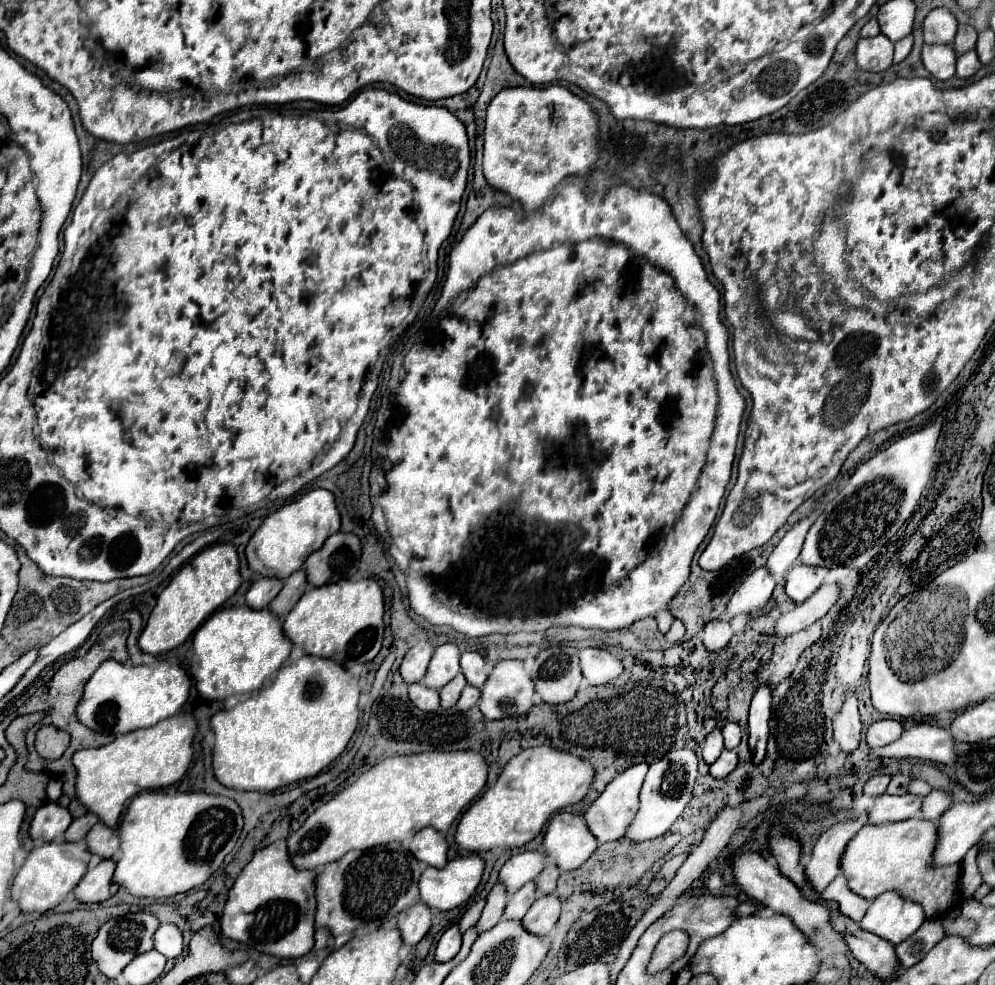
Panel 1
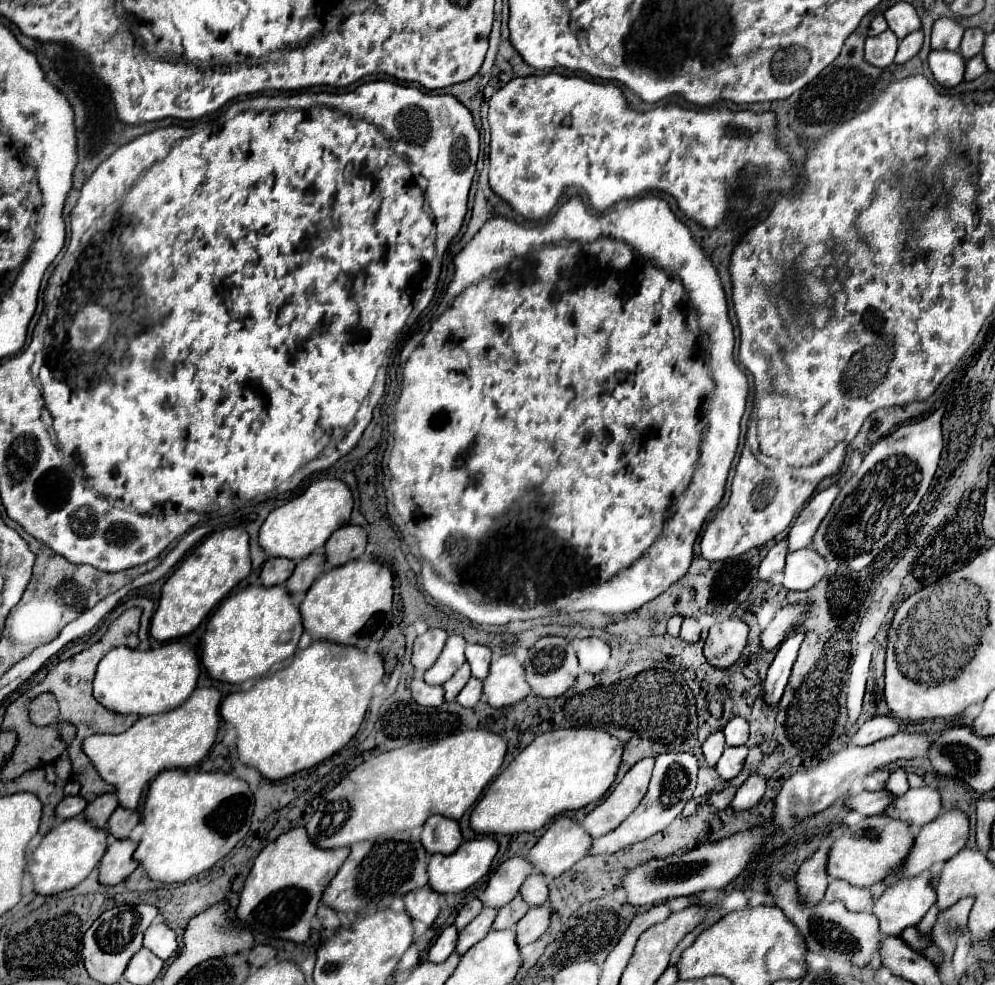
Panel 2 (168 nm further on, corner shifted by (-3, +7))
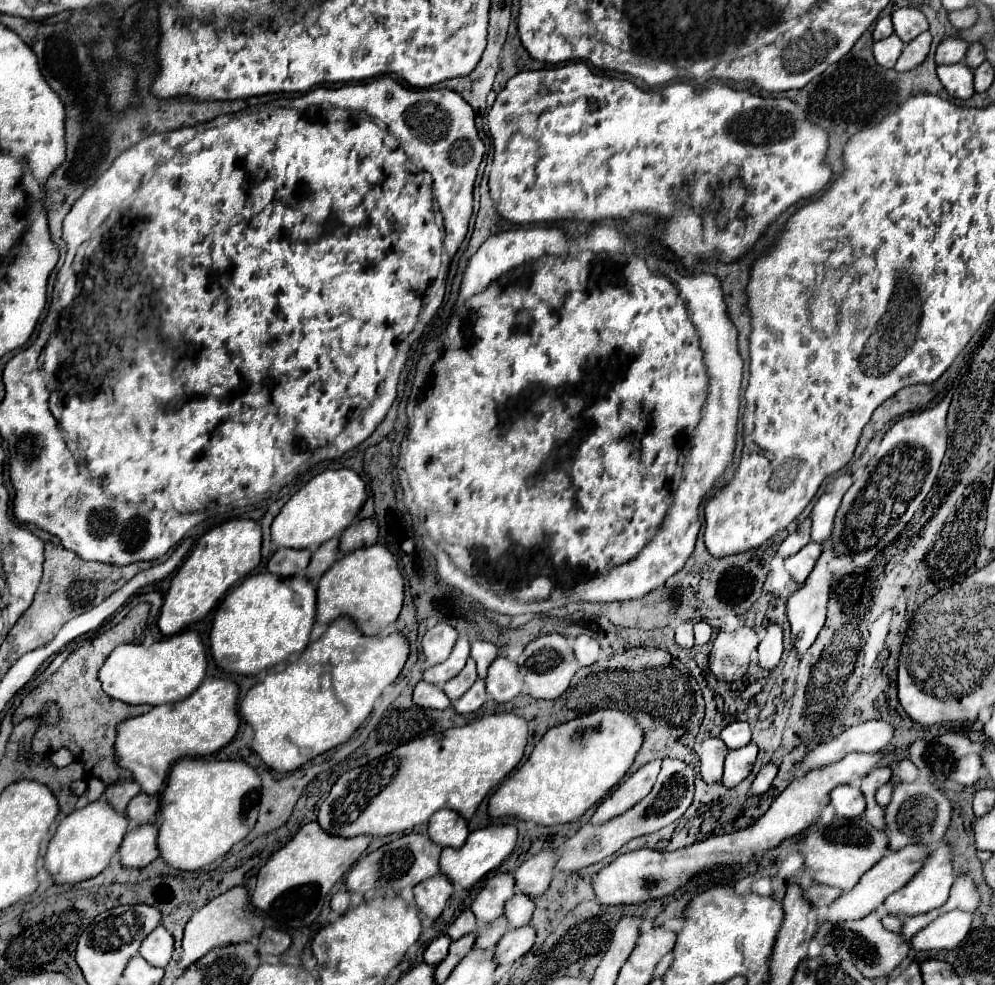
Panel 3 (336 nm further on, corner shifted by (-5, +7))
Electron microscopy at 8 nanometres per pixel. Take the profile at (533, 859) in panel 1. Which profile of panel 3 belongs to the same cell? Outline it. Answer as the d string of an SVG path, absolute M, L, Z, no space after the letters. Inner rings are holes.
M496 872L490 876L472 904L472 912L476 914L478 924L488 924L502 916L506 900L514 896L514 888L516 882L512 872Z

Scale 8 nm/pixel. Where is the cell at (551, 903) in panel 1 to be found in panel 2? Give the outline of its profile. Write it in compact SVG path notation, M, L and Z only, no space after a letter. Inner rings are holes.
M546 904L538 906L538 908L530 908L516 924L518 948L524 948L526 944L538 940L546 932L548 924L550 924L550 908Z

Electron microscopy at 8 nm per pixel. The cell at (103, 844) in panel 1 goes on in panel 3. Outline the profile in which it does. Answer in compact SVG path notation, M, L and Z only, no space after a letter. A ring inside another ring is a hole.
M138 794L136 798L130 800L130 804L126 808L126 816L134 824L148 824L148 822L154 822L156 810L158 810L158 798L156 796Z

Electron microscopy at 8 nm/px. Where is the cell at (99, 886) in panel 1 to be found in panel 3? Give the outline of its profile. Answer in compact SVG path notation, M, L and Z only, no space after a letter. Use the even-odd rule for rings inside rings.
M146 824L132 828L120 844L120 864L124 868L146 868L156 856L156 826Z

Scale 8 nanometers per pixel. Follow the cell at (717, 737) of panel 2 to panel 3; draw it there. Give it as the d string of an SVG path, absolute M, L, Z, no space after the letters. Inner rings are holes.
M708 738L700 744L700 774L704 782L720 782L724 758L728 754L726 744L720 738Z

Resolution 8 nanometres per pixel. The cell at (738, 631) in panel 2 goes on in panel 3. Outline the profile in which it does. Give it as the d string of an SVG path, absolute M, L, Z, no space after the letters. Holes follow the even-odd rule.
M740 626L734 632L720 630L710 650L710 670L718 680L740 680L750 664L752 650L758 646L758 636L750 626Z

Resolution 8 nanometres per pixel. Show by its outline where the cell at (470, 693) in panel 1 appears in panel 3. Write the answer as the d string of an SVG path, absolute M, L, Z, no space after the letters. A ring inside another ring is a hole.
M476 680L474 686L454 702L454 710L458 710L460 714L468 714L468 712L476 712L486 700L486 684L484 680Z

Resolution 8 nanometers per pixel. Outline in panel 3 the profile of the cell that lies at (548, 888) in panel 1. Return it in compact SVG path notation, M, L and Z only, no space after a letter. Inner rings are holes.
M516 892L508 902L506 902L506 916L510 918L510 926L518 928L518 926L526 926L532 920L532 914L536 910L536 904L532 898L528 898L526 894Z

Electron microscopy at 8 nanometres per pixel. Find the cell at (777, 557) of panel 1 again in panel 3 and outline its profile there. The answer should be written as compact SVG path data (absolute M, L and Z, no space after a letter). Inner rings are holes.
M848 474L832 478L828 482L824 494L816 500L814 510L810 514L810 518L812 518L812 534L810 534L812 542L824 542L830 536L830 530L834 524L834 514L836 514L840 500L850 484L852 484L852 476L848 476Z

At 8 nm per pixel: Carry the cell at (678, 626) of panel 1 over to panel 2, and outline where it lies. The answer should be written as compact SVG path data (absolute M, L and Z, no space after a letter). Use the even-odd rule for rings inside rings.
M684 618L680 636L682 636L686 642L698 642L700 632L702 632L702 628L700 628L700 624L698 624L696 620L692 620L692 618Z

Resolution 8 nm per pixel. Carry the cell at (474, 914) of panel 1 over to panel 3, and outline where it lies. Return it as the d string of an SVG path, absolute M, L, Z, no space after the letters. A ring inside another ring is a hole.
M468 908L468 910L464 910L464 912L450 924L448 936L450 936L452 940L458 940L458 938L462 938L464 934L470 934L470 932L476 932L476 930L478 930L478 926L476 926L476 916L474 916L474 912Z

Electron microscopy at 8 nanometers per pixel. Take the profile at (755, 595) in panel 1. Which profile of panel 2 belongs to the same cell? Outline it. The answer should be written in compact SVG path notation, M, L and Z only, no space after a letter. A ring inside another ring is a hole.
M782 540L776 546L772 546L770 552L768 552L768 556L760 564L760 572L758 572L760 580L768 580L774 572L782 570L786 554L788 554L788 540Z

